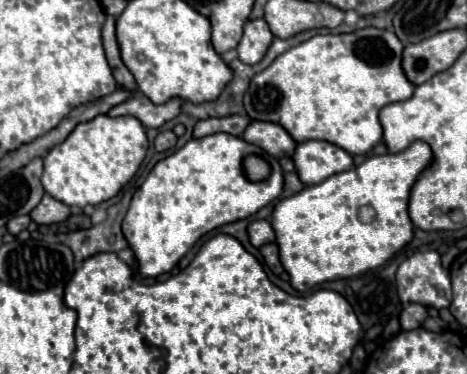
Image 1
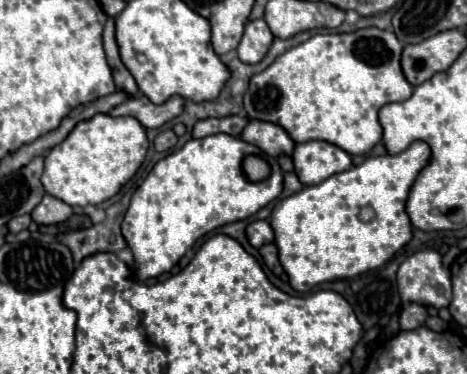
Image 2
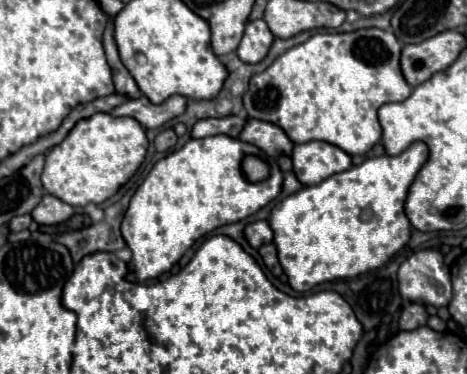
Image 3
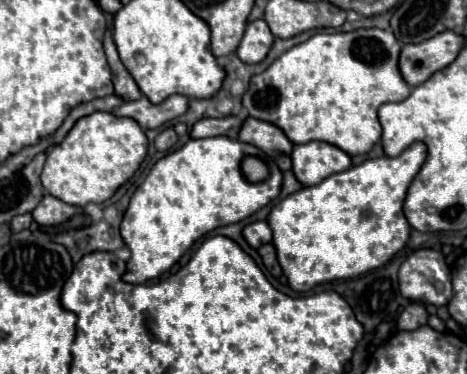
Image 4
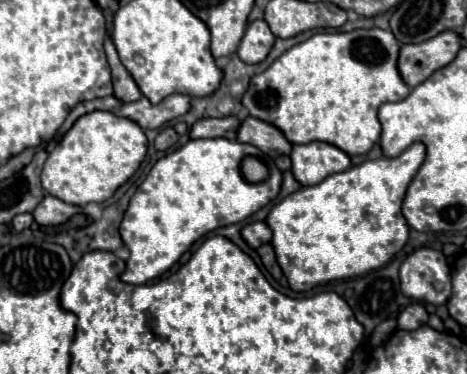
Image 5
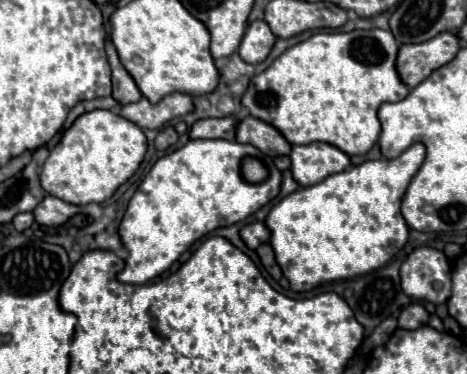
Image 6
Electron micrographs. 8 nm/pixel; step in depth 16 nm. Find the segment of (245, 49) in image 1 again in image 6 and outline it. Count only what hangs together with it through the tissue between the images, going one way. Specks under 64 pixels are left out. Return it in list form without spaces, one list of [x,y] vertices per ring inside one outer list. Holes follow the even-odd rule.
[[[256,20],[248,26],[248,30],[242,38],[240,56],[248,64],[258,64],[258,62],[266,60],[274,42],[276,42],[276,36],[268,28],[268,24],[264,20]]]

